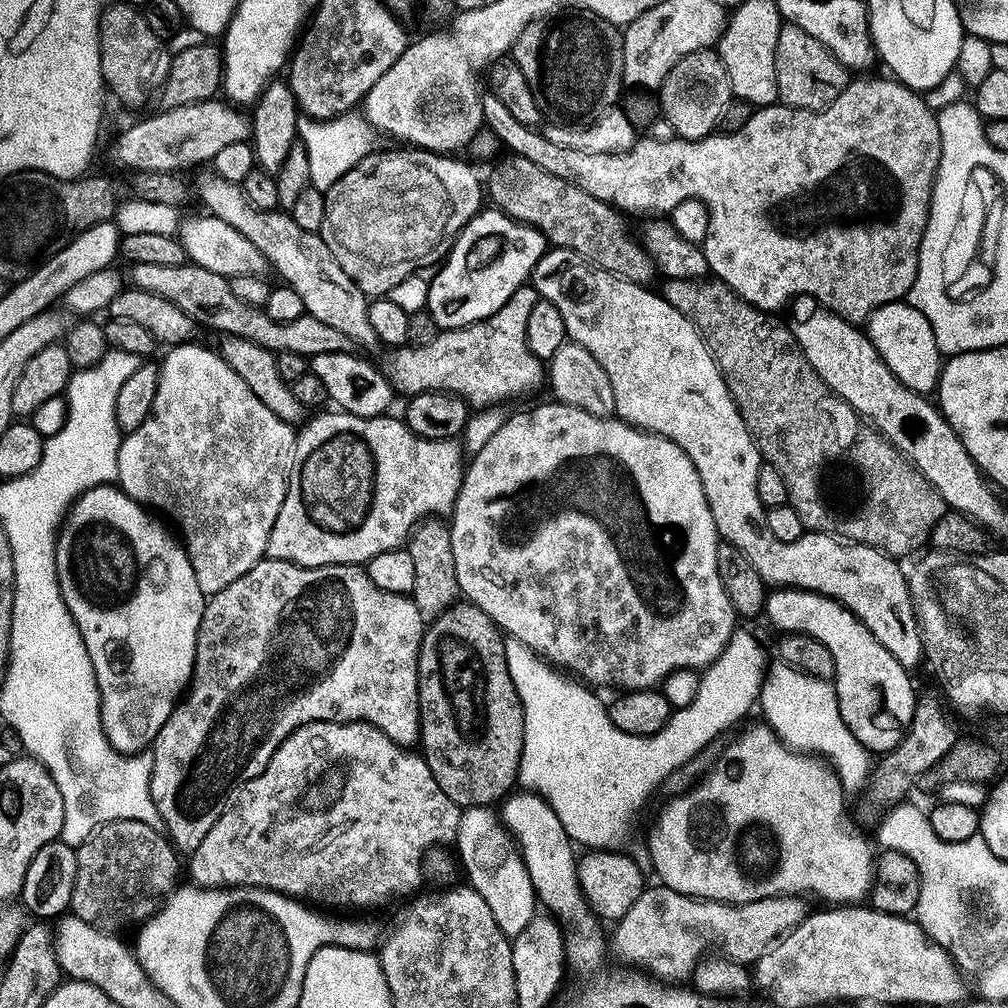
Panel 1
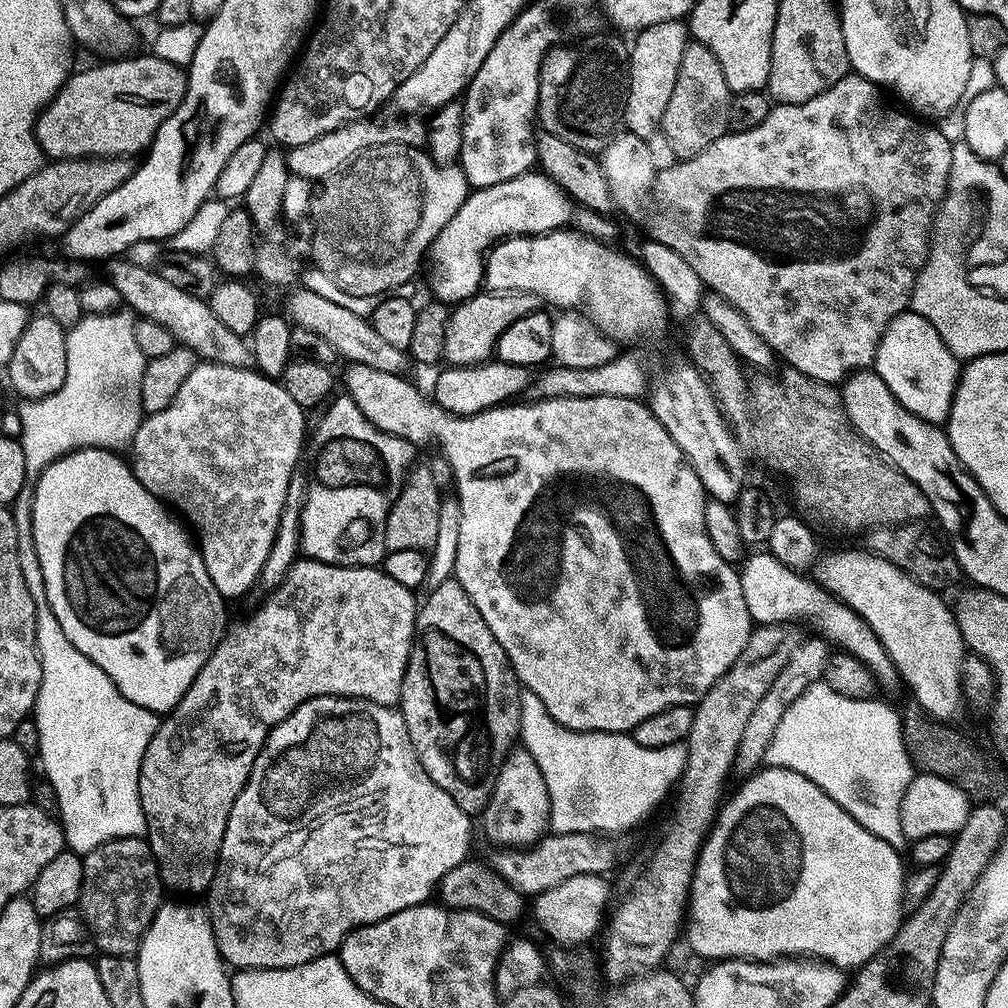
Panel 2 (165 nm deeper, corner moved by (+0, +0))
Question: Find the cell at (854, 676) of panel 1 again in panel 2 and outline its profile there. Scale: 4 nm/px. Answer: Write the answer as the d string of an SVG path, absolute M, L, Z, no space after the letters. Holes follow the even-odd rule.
M766 550L756 552L743 561L739 569L742 598L746 598L746 610L750 610L753 621L762 624L790 624L805 620L813 628L817 637L828 641L841 652L849 652L858 662L862 662L874 674L877 685L888 692L901 687L899 670L890 654L883 648L874 630L850 606L837 600L832 593L821 588L815 579L806 577L793 568L788 568L778 558Z

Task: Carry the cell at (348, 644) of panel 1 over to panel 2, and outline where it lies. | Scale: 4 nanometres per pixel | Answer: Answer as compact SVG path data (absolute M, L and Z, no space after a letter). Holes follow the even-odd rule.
M300 558L292 565L288 575L269 592L272 593L265 598L264 605L245 624L238 625L229 636L227 633L217 643L216 649L212 651L202 670L198 670L198 678L194 678L190 690L186 690L186 694L178 701L175 708L161 719L160 726L156 729L154 738L150 738L150 746L146 746L146 754L140 763L138 794L144 811L146 839L150 850L156 856L160 882L165 889L173 888L176 892L201 892L201 894L211 889L212 880L216 877L216 862L220 854L222 838L226 834L226 822L230 818L232 804L246 786L252 763L258 758L272 728L278 726L278 722L285 720L299 704L319 696L353 696L359 700L369 700L378 706L391 708L399 705L400 695L404 693L404 671L416 635L418 600L412 597L415 596L413 589L394 582L394 578L390 578L376 566L343 568L340 564L323 564L317 560Z

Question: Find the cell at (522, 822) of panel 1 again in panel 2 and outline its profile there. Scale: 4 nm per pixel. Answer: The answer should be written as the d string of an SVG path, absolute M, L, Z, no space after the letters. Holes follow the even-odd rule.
M513 750L506 758L502 770L496 776L496 788L492 792L487 808L482 813L485 834L494 843L500 844L496 846L503 846L508 850L531 846L549 831L551 815L550 798L538 762L534 762L534 758L526 750Z

